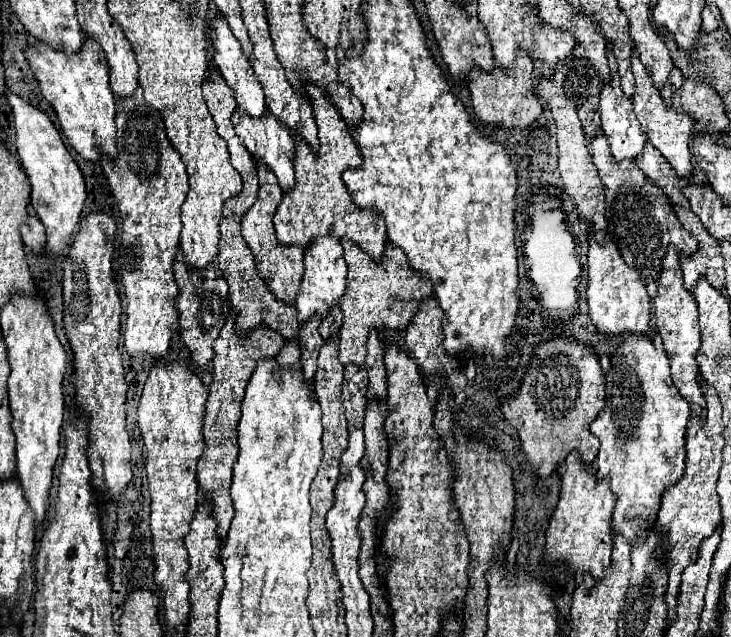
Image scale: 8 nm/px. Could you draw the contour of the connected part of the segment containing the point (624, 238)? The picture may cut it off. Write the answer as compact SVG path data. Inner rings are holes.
M597 129L595 137L591 139L591 155L593 163L599 169L599 177L605 185L605 197L607 197L607 233L617 243L623 259L635 267L645 285L653 285L659 279L661 273L661 261L665 257L667 245L675 245L679 253L693 253L697 249L697 239L681 227L681 221L677 219L673 207L669 205L667 195L657 187L649 177L637 167L635 161L615 161L609 143L603 137L603 131Z

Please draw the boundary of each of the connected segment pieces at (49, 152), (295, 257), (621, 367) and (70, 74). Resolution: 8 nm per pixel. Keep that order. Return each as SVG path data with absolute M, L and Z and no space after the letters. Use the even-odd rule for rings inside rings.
M5 89L5 97L11 105L11 111L15 115L15 137L17 137L17 153L23 163L23 169L29 175L31 181L31 205L35 207L41 223L47 229L47 251L51 253L63 253L63 249L69 245L67 239L77 229L81 209L85 203L85 181L81 175L81 169L77 167L75 159L63 145L63 139L57 131L57 127L49 121L45 113L41 113L37 107L27 103L23 97L13 93L11 89Z
M257 163L257 175L259 175L259 195L257 195L257 201L251 205L251 209L243 215L243 221L241 221L243 237L251 247L257 261L257 269L261 271L261 277L267 281L269 289L277 295L277 299L285 303L293 303L303 277L303 249L295 245L281 245L277 241L275 229L273 229L273 215L277 205L281 203L283 189L279 187L273 171L265 167L265 163Z
M625 335L611 353L611 369L605 375L605 407L591 423L591 433L599 437L601 447L597 453L597 477L611 479L611 491L617 495L613 511L613 531L625 535L633 545L637 531L647 529L647 523L657 519L661 495L667 487L677 483L685 469L685 431L691 415L689 403L673 387L669 375L669 359L659 339L647 335Z
M85 35L83 47L79 53L61 53L49 47L43 41L31 41L25 47L27 61L33 69L33 75L39 83L41 95L51 103L59 117L59 125L73 145L87 161L97 161L101 153L107 153L111 159L115 151L115 99L109 89L107 59L103 49Z

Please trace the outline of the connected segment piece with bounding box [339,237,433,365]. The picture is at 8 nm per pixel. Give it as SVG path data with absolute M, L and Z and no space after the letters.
M343 237L341 243L343 243L343 249L345 249L345 261L347 261L349 273L347 273L345 295L339 299L339 307L343 311L343 325L339 329L339 361L343 365L349 365L349 363L363 365L365 355L367 355L365 343L367 343L369 329L375 328L379 336L385 328L399 330L402 331L405 339L404 331L409 325L409 319L417 313L423 299L427 299L433 293L433 285L431 285L427 275L421 275L419 271L413 271L409 267L407 255L401 251L401 247L399 249L393 247L393 243L389 243L389 239L387 239L387 245L385 245L385 251L383 251L381 259L377 259L377 261L373 257L369 257L361 247L357 247L357 243L353 243L351 239Z

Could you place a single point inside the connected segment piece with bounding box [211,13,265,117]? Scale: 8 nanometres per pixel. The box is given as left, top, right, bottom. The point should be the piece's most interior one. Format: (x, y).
(232, 64)

